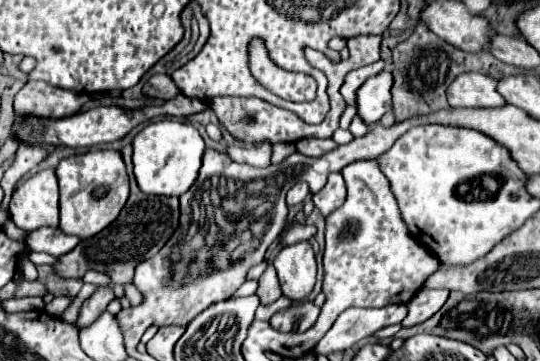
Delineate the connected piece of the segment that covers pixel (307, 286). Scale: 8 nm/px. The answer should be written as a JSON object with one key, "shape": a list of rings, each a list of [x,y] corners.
{"shape":[[[308,241],[282,247],[272,265],[278,271],[284,297],[302,301],[312,293],[316,283],[316,259]]]}

